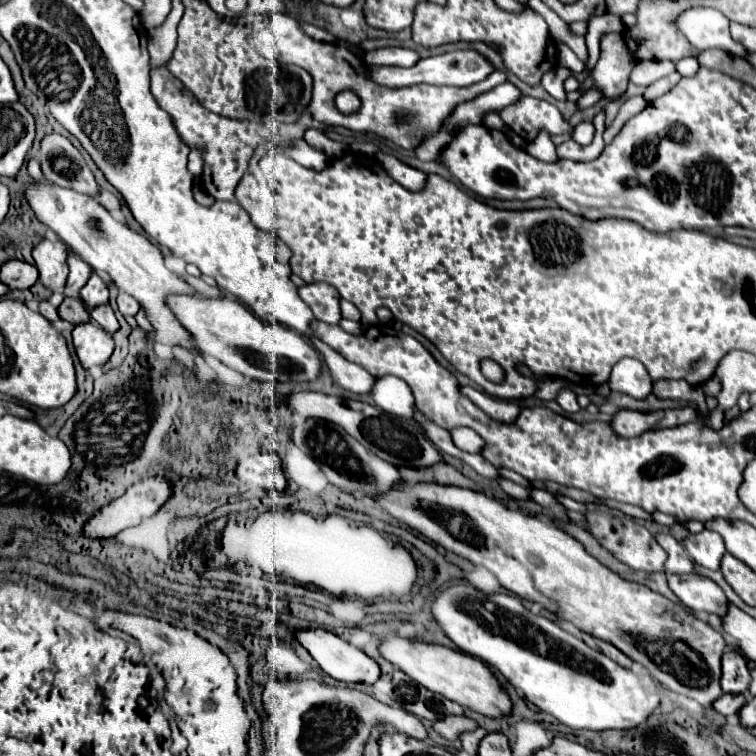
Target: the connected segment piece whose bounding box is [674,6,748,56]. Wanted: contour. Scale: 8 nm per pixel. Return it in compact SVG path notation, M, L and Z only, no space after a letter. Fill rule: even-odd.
M702 6L688 8L674 18L676 30L684 34L692 46L700 50L720 48L736 56L746 56L748 50L732 40L728 24L730 20L722 12Z

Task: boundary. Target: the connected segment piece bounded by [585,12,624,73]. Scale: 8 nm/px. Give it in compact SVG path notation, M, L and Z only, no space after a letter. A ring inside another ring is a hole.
M606 13L601 16L594 16L588 22L587 33L585 35L586 44L588 46L589 58L586 63L586 69L590 73L600 56L600 39L609 32L622 32L624 25L616 15Z

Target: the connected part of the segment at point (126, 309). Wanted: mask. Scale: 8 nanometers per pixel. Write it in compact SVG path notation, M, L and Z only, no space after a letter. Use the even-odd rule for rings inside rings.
M120 292L120 294L118 294L118 310L120 310L124 316L128 316L128 314L136 316L138 310L140 310L140 304L136 304L136 298L128 296L126 292Z

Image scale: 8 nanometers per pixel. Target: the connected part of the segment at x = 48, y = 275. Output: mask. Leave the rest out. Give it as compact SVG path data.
M42 240L34 252L34 262L40 272L40 282L50 290L64 294L66 280L68 280L68 264L66 264L66 250L62 242Z

